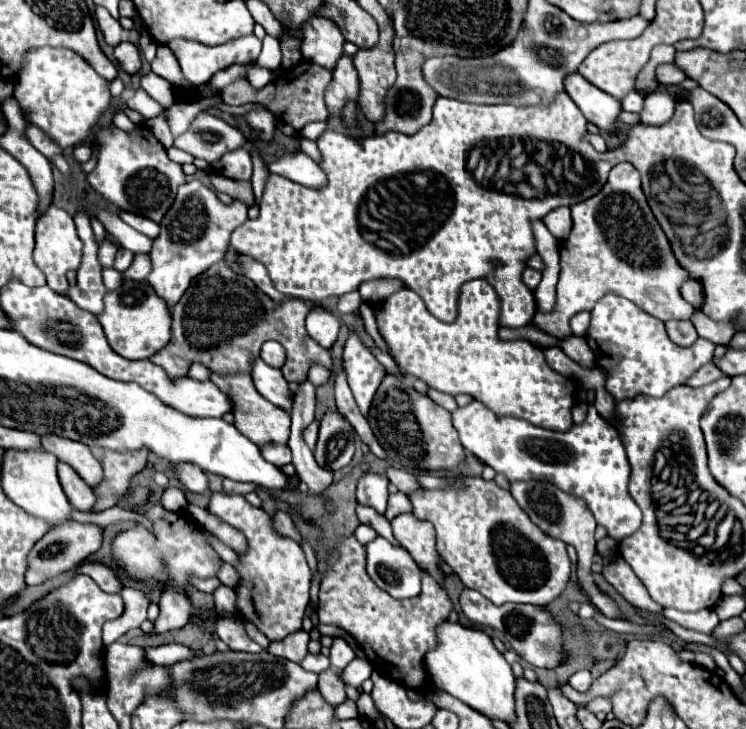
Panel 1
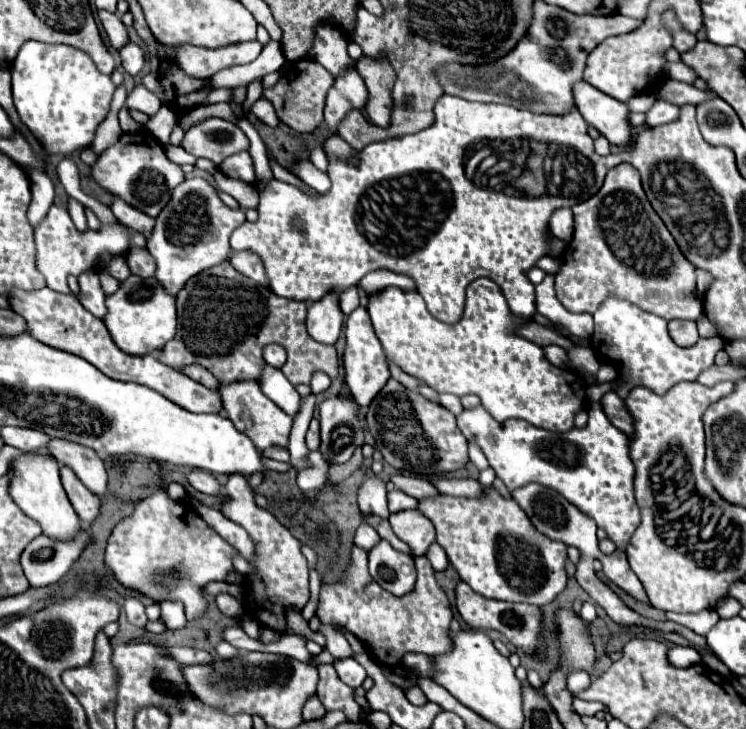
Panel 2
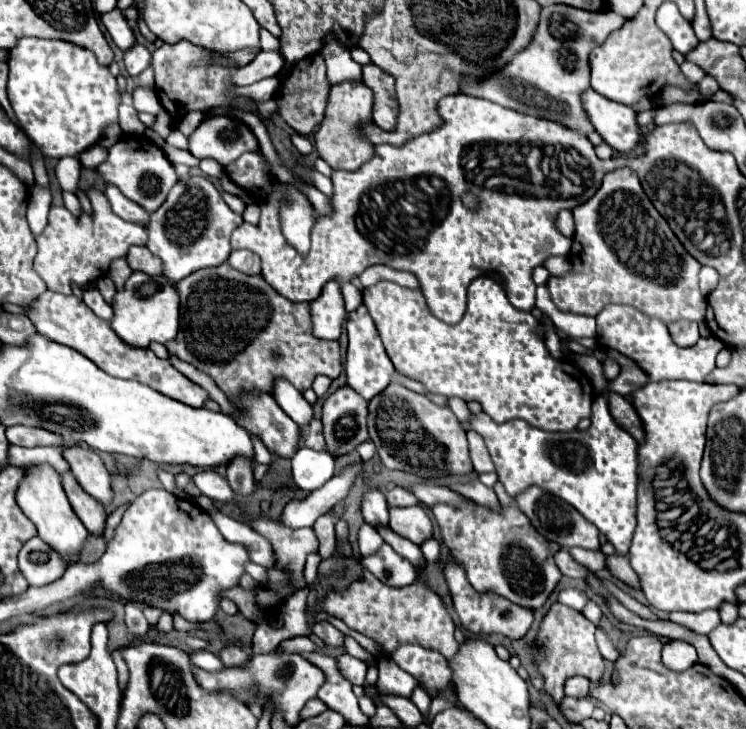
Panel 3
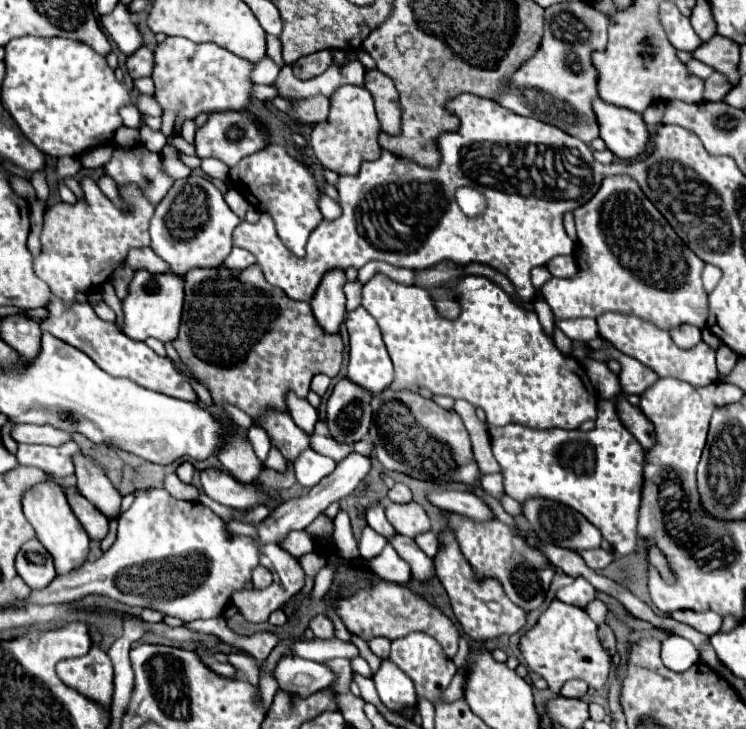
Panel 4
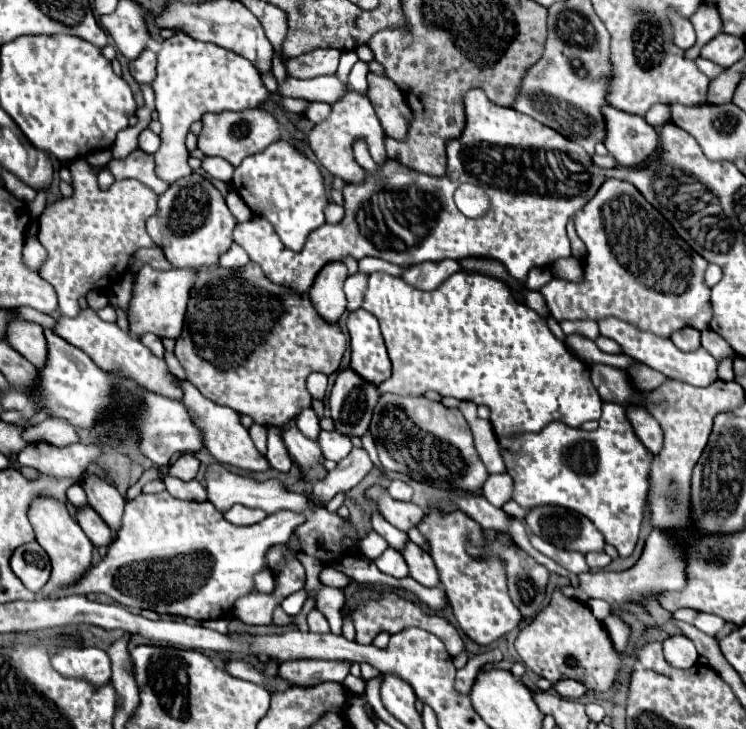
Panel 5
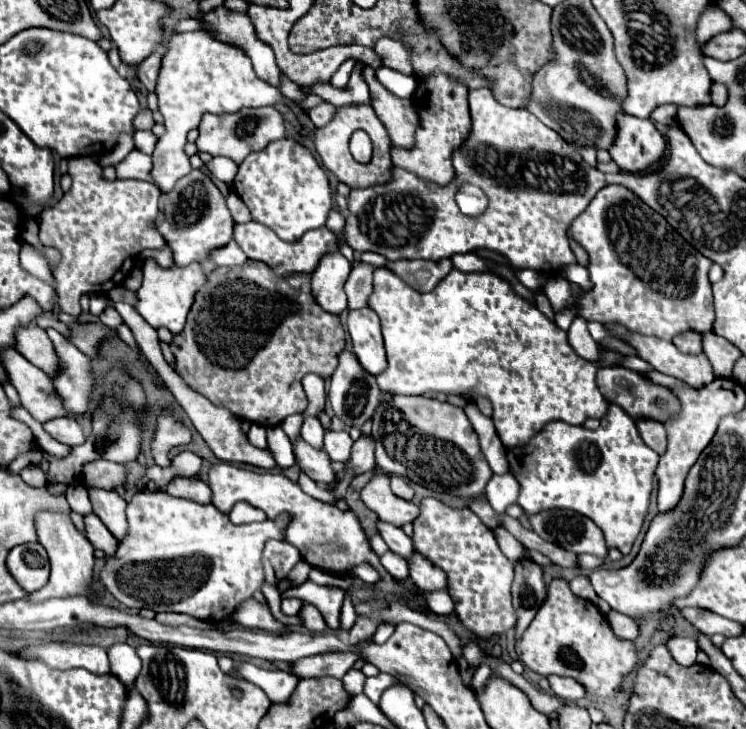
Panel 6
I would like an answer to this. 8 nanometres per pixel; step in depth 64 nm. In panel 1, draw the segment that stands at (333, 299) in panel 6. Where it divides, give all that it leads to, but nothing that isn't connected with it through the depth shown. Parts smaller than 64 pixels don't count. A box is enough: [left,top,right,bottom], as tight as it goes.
[306,304,340,348]

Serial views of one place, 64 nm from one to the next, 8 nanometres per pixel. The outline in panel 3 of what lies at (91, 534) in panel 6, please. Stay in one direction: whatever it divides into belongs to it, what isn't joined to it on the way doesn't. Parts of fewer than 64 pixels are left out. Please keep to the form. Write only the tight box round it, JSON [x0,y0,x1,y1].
[62,472,106,536]

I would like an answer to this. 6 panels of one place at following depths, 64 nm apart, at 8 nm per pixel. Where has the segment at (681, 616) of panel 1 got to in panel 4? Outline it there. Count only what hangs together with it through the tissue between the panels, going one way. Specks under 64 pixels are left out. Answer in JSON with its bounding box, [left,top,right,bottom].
[670,610,716,634]

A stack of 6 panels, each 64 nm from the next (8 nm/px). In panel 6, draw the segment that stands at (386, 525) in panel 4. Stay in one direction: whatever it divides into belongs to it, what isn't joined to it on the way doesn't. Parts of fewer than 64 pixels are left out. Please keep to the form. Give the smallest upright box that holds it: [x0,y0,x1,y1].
[378,522,414,560]

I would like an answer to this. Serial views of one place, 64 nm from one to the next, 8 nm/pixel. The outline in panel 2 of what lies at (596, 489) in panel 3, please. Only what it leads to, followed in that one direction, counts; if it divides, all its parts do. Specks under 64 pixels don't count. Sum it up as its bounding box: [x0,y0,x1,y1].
[456,404,640,550]

